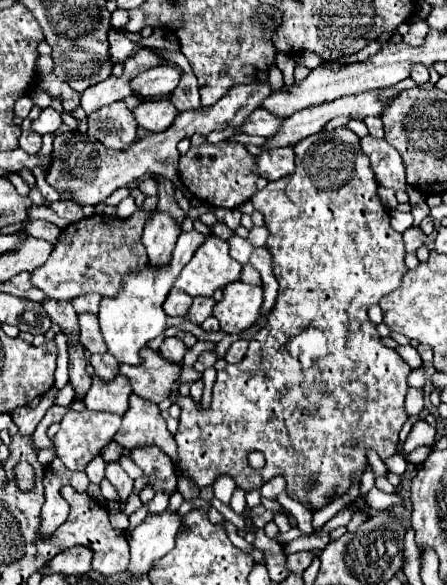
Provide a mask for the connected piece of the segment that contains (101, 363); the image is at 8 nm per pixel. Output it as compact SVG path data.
M109 353L91 355L91 365L95 367L95 375L103 381L111 381L119 373L117 361L115 361L115 369L113 369L113 357L109 357Z

